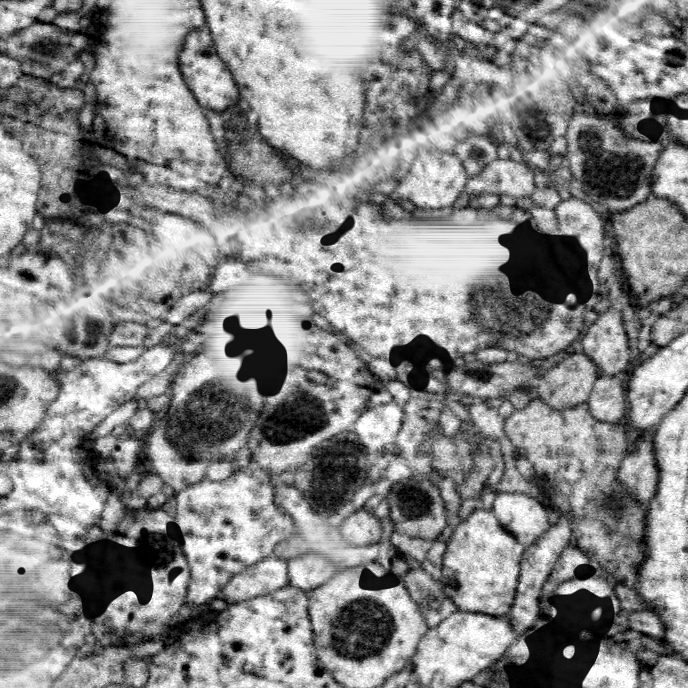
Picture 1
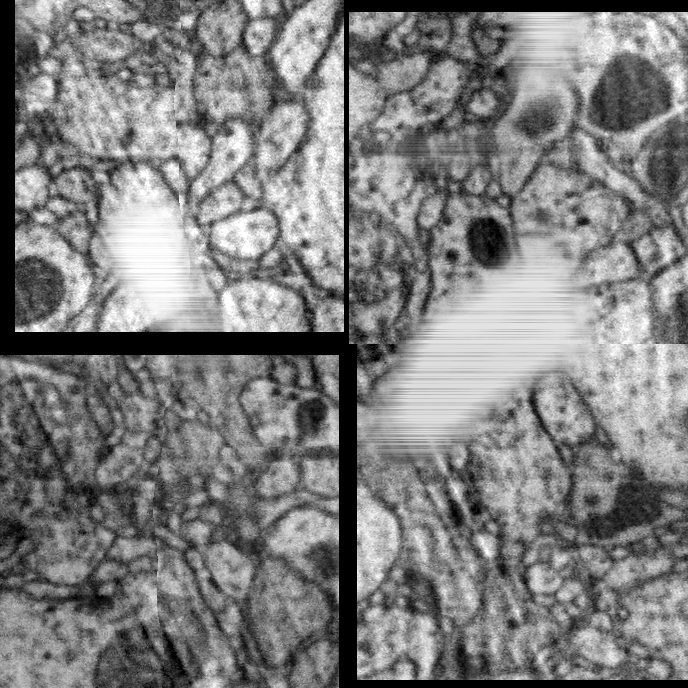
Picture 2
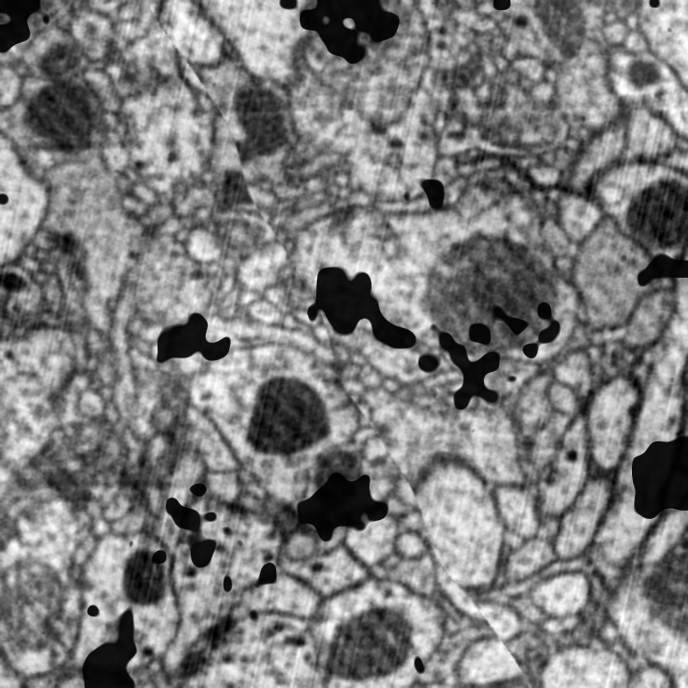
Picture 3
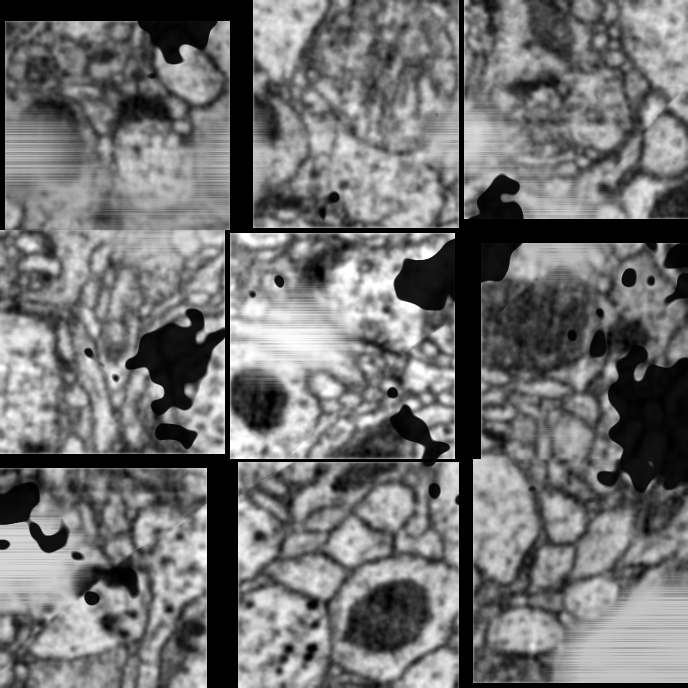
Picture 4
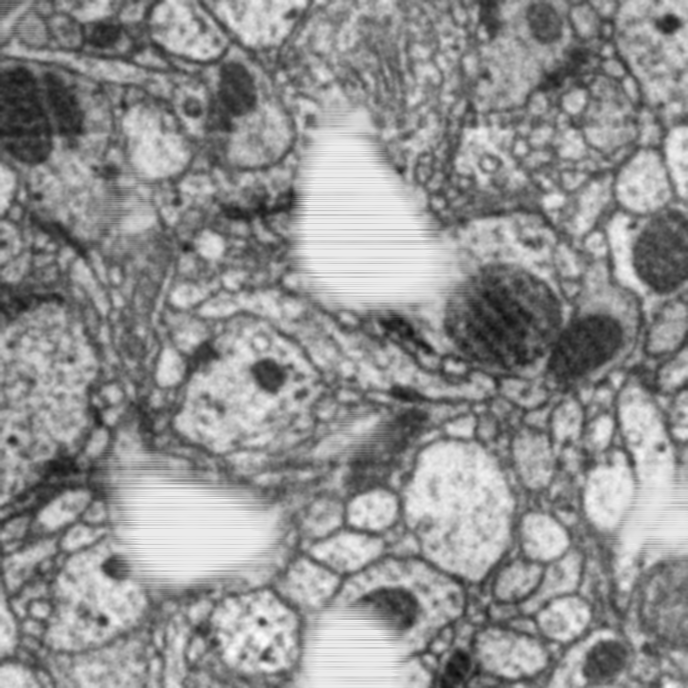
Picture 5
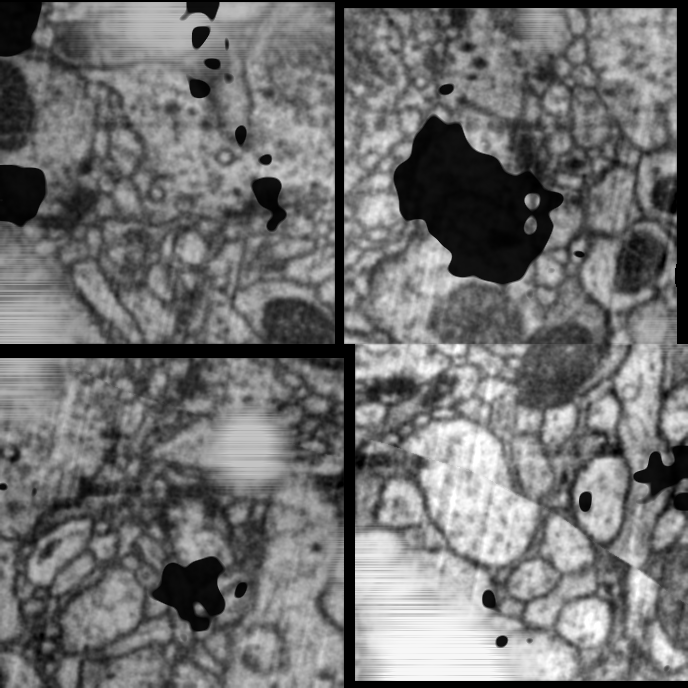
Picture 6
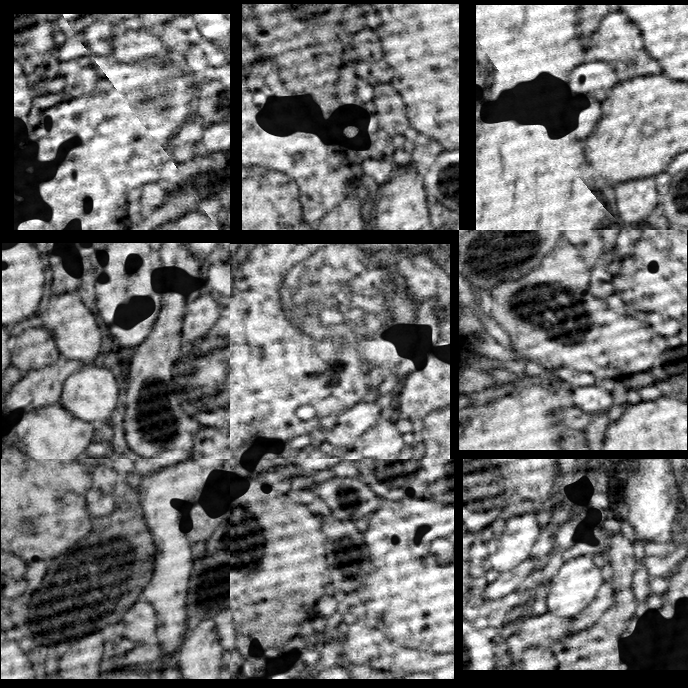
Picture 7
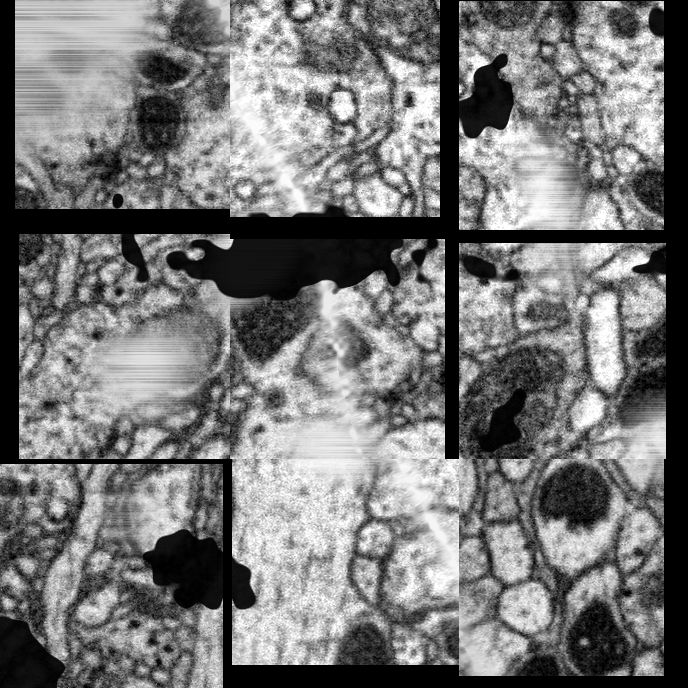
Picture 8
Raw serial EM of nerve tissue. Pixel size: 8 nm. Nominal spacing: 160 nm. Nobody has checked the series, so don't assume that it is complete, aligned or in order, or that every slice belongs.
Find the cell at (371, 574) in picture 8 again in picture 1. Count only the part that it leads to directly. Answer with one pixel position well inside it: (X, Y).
(271, 574)

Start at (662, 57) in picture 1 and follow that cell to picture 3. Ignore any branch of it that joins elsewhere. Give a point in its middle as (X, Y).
(641, 79)

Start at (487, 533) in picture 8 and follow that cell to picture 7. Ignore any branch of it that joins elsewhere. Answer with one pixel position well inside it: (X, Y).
(74, 327)

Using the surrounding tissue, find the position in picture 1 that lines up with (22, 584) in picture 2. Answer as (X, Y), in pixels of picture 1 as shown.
(381, 208)

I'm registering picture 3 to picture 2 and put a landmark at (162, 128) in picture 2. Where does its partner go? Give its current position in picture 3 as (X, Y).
(482, 450)

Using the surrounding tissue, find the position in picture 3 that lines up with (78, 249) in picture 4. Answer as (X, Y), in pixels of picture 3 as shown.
(105, 261)

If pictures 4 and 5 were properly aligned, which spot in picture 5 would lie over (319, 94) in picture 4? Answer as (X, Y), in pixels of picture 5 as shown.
(308, 86)

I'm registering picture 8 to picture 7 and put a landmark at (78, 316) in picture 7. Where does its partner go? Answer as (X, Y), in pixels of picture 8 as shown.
(518, 526)

